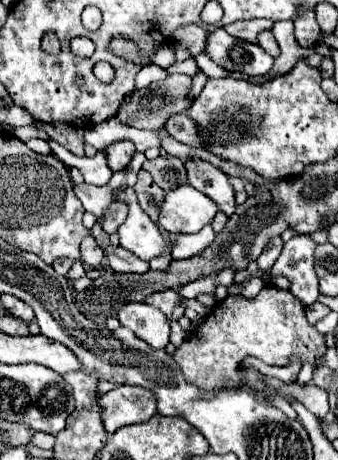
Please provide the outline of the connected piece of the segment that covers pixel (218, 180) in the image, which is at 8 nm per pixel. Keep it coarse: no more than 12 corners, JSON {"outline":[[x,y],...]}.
{"outline":[[207,160],[185,162],[189,184],[211,196],[221,212],[235,212],[227,176]]}

